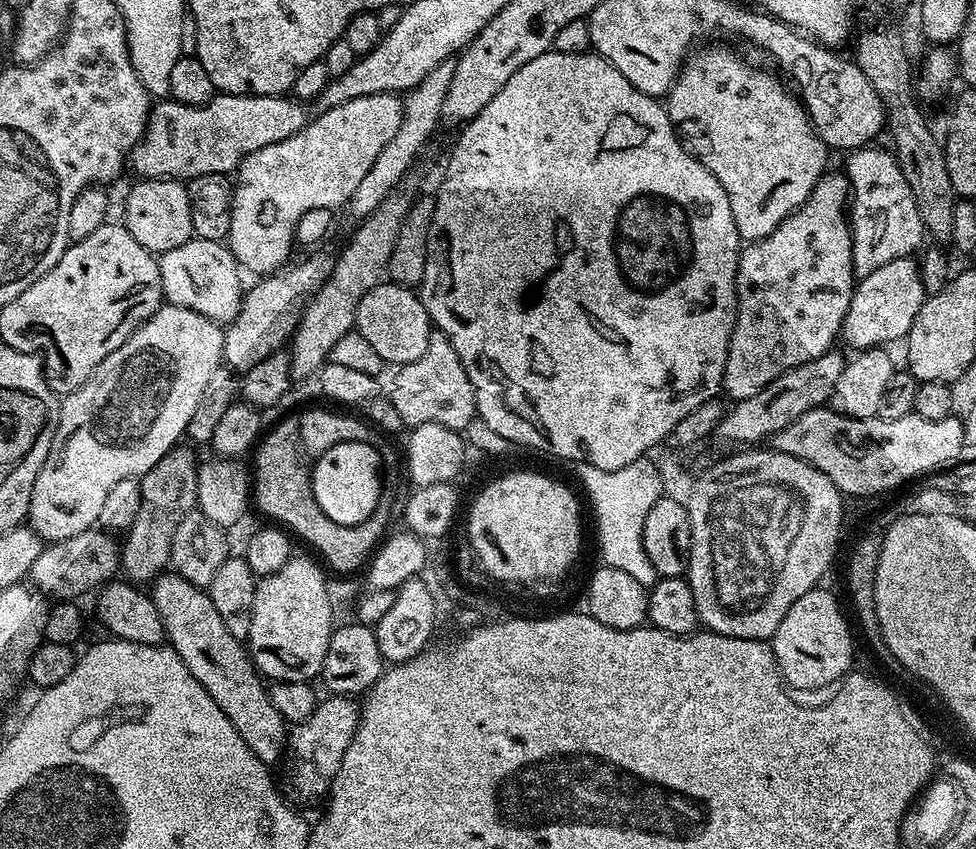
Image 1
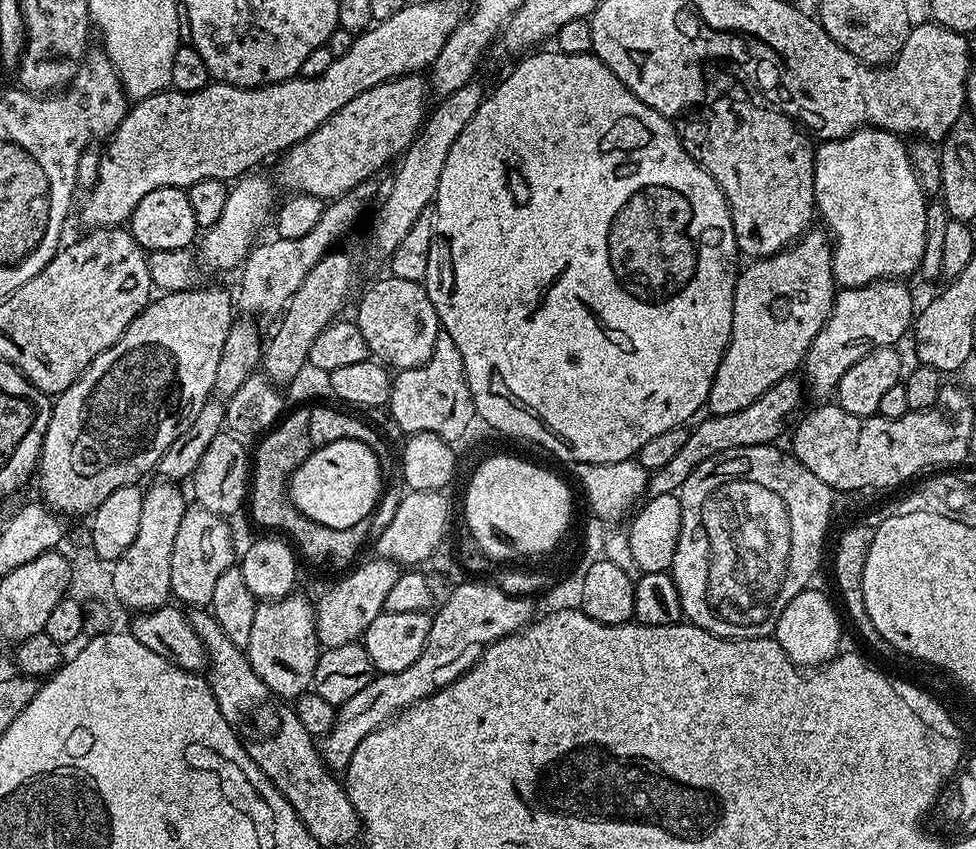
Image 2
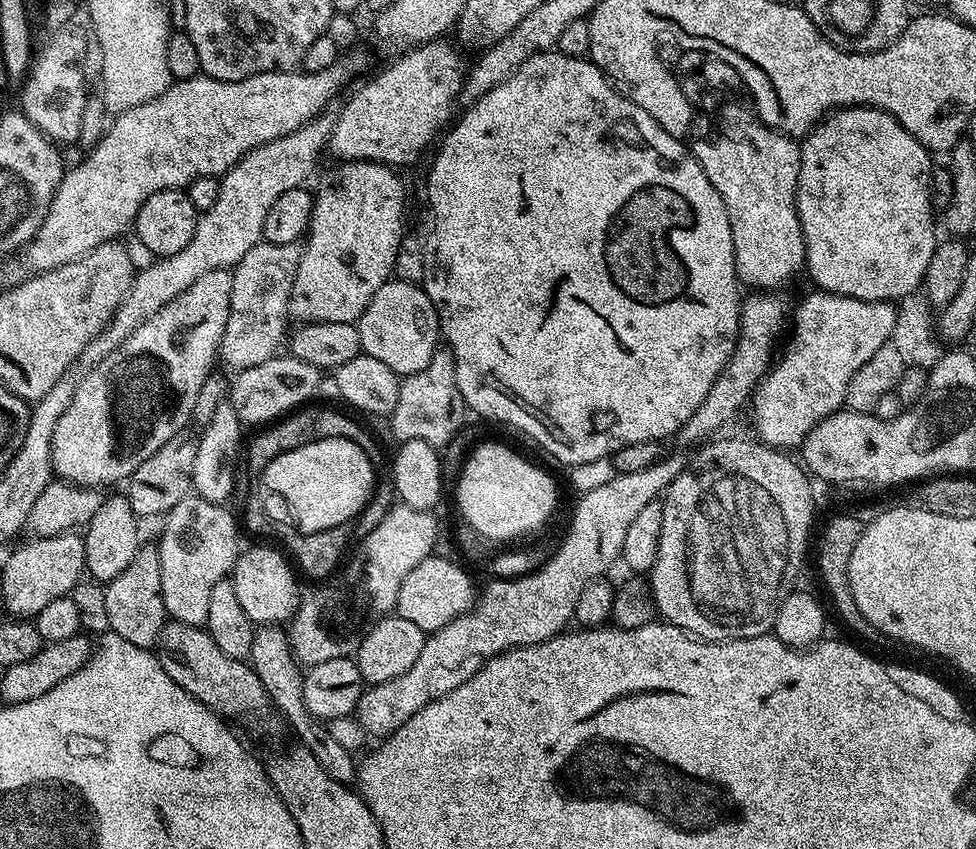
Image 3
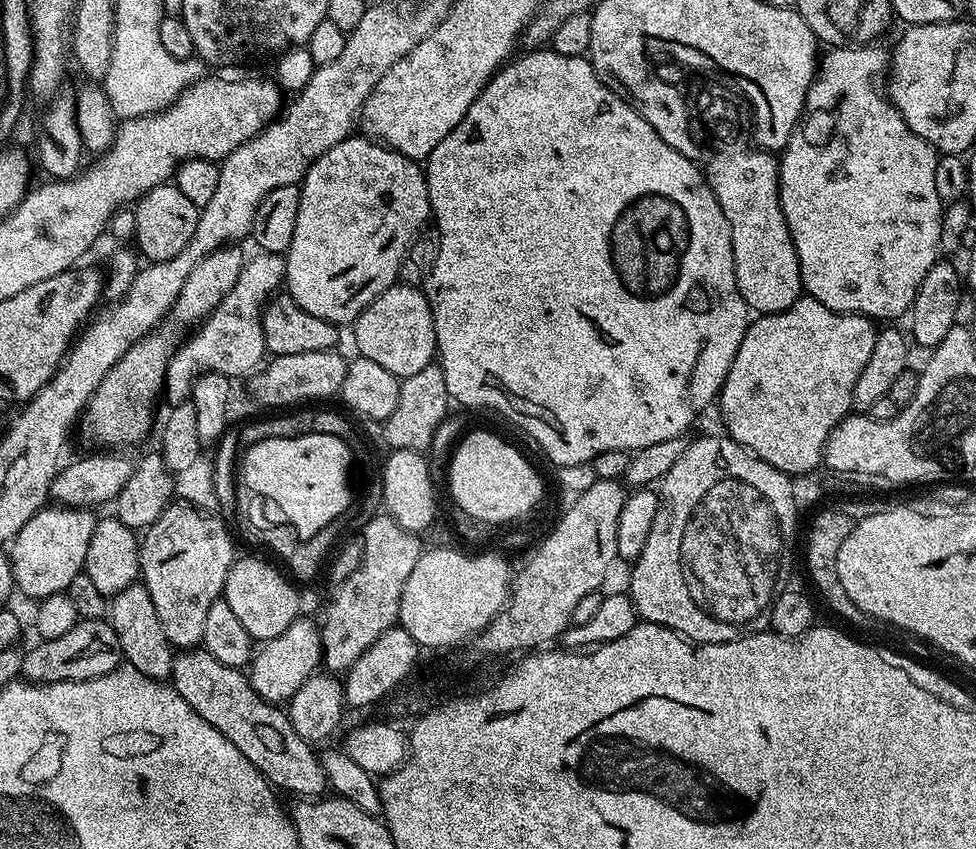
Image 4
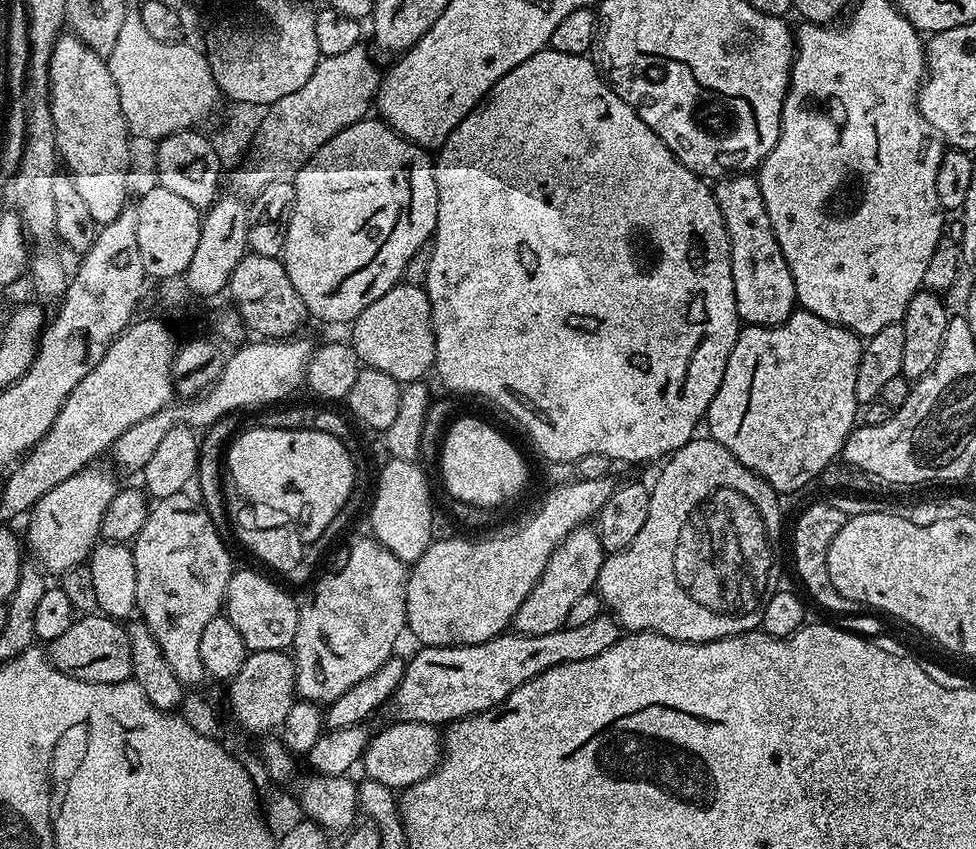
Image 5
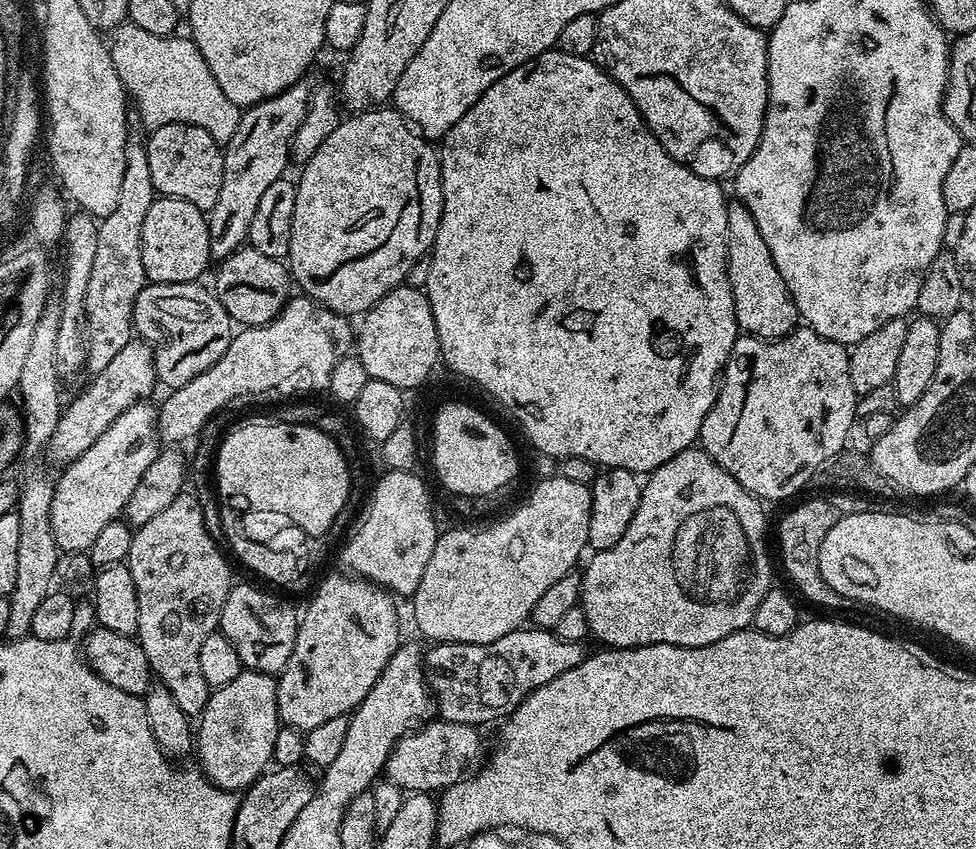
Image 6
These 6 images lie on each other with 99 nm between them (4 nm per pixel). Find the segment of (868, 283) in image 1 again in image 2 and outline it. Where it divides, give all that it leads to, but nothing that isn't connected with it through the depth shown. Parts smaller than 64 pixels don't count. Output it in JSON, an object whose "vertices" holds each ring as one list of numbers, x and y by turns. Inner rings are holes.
{"vertices":[[876,280,873,284,867,284,861,288,840,288,836,293,836,300,832,303,832,312,822,330,818,330,818,338,810,346,802,365,802,372,808,375,810,392,820,398,828,398,835,393,838,382,858,358,870,354,875,348,887,348,899,345,899,340,904,335,909,335,914,324,914,308,912,312,912,292,907,288,907,283,895,280]]}

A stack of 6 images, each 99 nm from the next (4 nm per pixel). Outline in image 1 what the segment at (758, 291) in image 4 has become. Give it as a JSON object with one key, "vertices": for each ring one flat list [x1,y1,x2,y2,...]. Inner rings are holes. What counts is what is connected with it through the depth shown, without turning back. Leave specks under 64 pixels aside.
{"vertices":[[708,42,697,47,689,55,683,66,680,67,680,73,676,75,676,83,672,85,667,94,666,107,668,117,671,118,673,124,684,124,684,128,688,128,688,132,692,132,692,144,696,144,696,152,700,152,700,156,704,156,702,166,706,166,706,170,710,170,710,174,714,174,714,178,718,178,718,182,722,182,722,190,726,190,726,198,730,198,730,214,734,214,734,226,738,230,741,241,751,242,769,236,791,212,798,210,802,206,802,202,806,202,806,198,810,196,814,186,829,167,830,149,816,133,816,127,812,125,812,119,808,116,808,111,804,109,803,103,791,91,788,93,784,89,785,81,775,71,772,71,773,73,763,72,762,69,747,64,734,49,727,48,724,44,727,43]]}

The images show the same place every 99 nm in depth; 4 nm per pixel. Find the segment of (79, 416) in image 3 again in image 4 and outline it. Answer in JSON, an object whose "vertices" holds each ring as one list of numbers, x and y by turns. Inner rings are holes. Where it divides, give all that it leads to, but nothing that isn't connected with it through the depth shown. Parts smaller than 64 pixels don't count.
{"vertices":[[236,246,217,248,194,270,190,270,190,278,186,278,186,286,182,286,182,294,174,302,172,311,155,330,142,337,102,378,98,390,88,399,88,404,78,421,78,432,90,443,96,444,100,450,116,450,120,444,136,444,148,436,152,423,156,420,156,403,162,400,164,379,168,373,168,363,176,349,182,343,184,328,191,329,199,325,201,320,208,319,213,310,230,294,234,282,238,282,238,274,242,274,245,253,240,253]]}

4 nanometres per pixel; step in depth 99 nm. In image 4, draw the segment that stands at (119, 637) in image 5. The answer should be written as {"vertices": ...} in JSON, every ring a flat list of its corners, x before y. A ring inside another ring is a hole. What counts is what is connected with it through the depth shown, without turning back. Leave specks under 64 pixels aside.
{"vertices":[[80,619,62,638,40,640,32,649,27,649,22,658,21,677,34,684,53,684,71,680,93,680,102,674,110,674,121,667,122,653,118,634,114,634,107,619]]}

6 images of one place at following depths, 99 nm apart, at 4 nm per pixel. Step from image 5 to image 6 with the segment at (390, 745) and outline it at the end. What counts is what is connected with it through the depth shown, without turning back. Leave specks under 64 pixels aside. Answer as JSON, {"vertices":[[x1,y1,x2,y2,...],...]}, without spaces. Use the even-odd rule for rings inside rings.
{"vertices":[[439,718,433,720,433,724,425,723,403,736,384,764,383,775,405,793,439,794,451,784,465,779,469,771,468,764,474,763,483,752,485,755,486,744,484,748,483,742,480,741,481,729,479,727]]}

